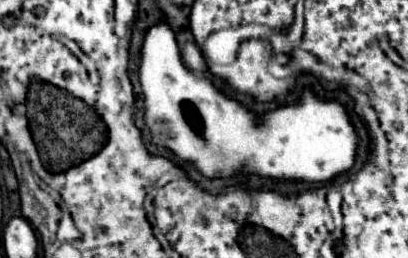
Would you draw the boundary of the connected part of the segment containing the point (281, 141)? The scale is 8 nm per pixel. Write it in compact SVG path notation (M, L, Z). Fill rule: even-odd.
M165 21L153 25L143 41L139 81L145 95L145 121L151 131L153 143L171 149L179 159L193 161L205 177L229 177L235 173L253 171L261 177L273 177L283 181L329 181L339 173L345 173L355 163L357 135L349 121L347 111L337 101L323 101L315 97L309 89L303 91L299 103L283 105L275 111L265 113L265 117L251 115L241 103L229 99L205 77L189 71L177 47L175 33Z

